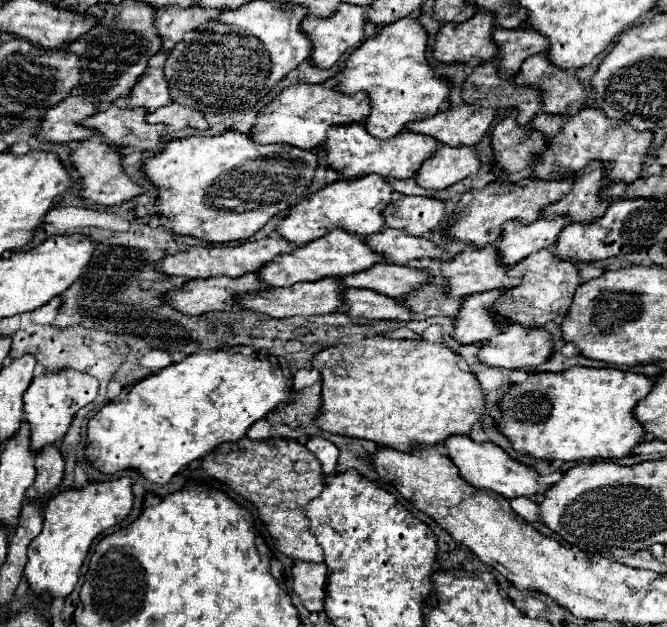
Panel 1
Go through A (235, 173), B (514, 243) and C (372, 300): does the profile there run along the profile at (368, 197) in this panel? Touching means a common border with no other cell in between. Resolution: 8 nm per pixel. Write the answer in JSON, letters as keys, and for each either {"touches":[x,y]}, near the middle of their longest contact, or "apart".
{"A":{"touches":[299,202]},"B":"apart","C":"apart"}

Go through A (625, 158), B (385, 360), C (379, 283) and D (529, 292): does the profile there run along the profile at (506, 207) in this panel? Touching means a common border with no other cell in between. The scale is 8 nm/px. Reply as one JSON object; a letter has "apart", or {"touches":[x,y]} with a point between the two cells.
{"A":{"touches":[553,179]},"B":"apart","C":"apart","D":"apart"}

